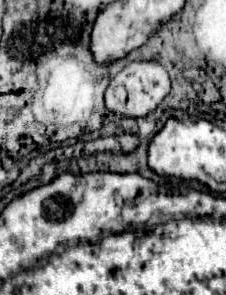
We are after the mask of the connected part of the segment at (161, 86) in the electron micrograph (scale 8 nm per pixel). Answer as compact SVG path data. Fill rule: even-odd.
M131 62L121 70L109 84L105 92L105 106L123 118L145 118L151 114L163 98L171 92L171 82L167 70L157 62Z

